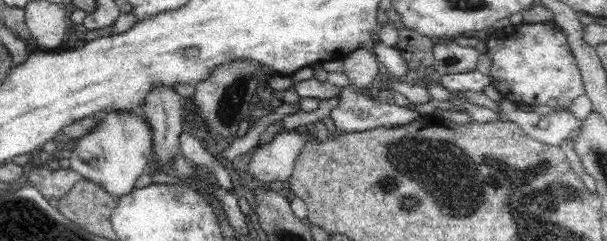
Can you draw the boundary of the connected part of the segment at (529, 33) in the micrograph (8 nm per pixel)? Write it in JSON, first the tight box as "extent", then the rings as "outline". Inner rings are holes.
{"extent":[486,21,586,109],"outline":[[[554,21],[495,29],[486,46],[493,62],[489,79],[502,99],[516,105],[548,105],[568,109],[577,97],[586,95],[577,59],[566,34]]]}

